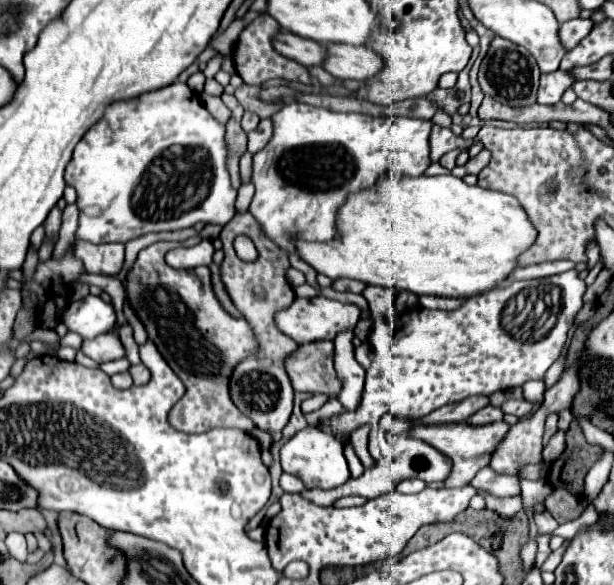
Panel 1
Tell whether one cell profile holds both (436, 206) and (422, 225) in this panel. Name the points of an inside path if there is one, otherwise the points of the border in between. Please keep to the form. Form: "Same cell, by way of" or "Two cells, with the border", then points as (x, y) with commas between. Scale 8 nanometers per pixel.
Same cell, by way of (427, 216)

